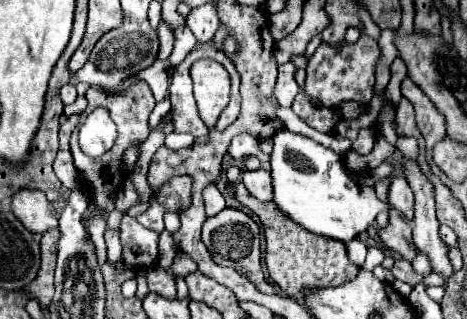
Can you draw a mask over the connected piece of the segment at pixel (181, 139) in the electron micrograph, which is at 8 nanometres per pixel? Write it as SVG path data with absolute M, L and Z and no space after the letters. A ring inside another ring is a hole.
M174 132L174 134L168 134L166 140L164 140L164 146L166 148L172 148L172 150L178 150L178 148L188 148L194 144L194 136L192 134L180 134L180 132Z

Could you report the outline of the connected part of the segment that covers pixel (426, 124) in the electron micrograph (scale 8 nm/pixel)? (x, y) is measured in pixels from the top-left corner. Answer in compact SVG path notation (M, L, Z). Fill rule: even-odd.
M410 78L402 80L402 96L414 104L418 128L426 138L426 161L432 166L434 174L442 176L442 170L432 160L432 149L446 132L446 120L442 112L430 102L430 98L420 90L420 86L414 84Z

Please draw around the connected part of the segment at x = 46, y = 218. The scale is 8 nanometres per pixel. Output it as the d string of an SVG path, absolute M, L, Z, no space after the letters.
M16 190L12 196L12 212L30 232L42 234L58 226L54 208L42 190Z

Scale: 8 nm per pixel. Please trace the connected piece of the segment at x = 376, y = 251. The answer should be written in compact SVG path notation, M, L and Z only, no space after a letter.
M368 248L368 256L364 262L366 270L374 270L374 266L379 266L384 260L384 254L379 248Z

